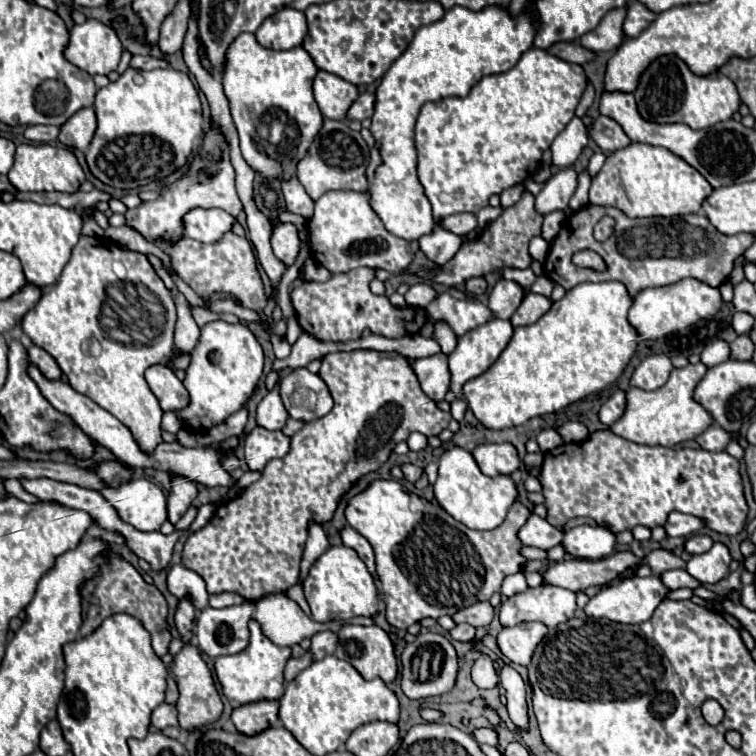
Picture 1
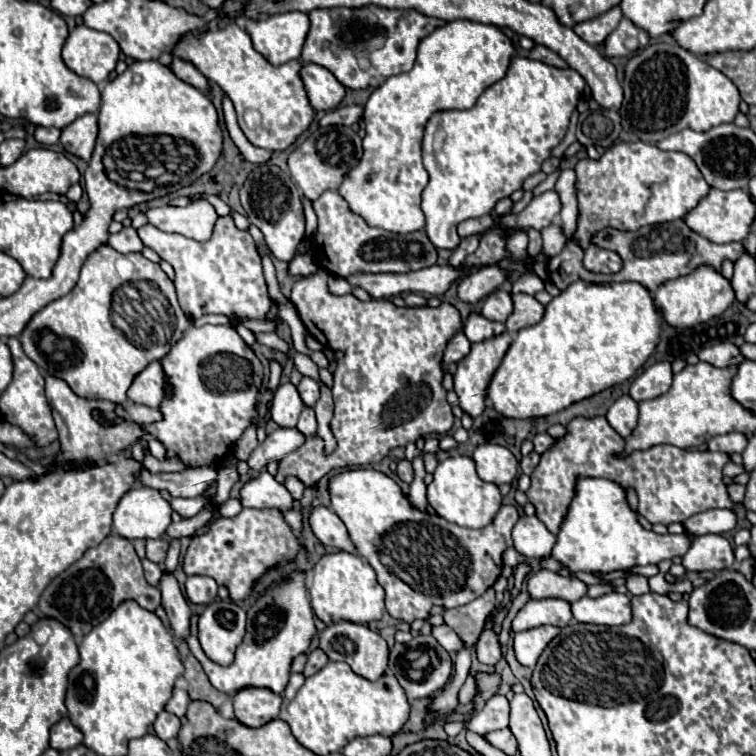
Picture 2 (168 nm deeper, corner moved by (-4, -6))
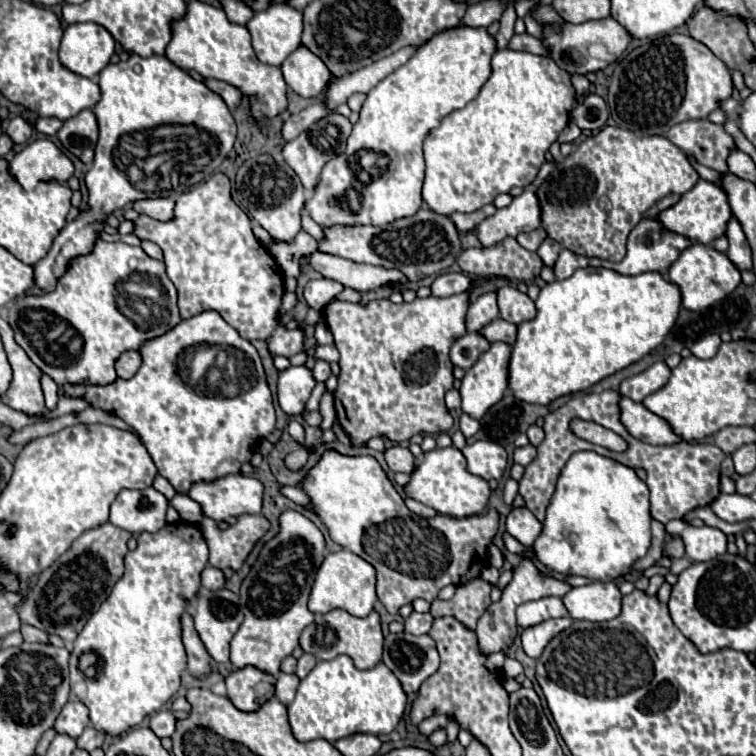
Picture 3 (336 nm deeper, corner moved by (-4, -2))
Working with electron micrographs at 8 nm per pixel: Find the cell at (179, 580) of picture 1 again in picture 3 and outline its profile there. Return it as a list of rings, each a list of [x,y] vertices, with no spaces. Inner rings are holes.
[[[208,565],[208,567],[202,571],[200,585],[202,585],[204,589],[208,589],[208,591],[222,589],[222,587],[224,587],[224,575],[222,575],[222,571],[216,569],[216,567],[210,567],[210,565]]]

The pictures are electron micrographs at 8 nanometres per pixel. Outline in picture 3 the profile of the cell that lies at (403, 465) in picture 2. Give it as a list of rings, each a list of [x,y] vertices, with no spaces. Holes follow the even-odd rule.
[[[400,445],[390,447],[390,449],[386,449],[384,457],[386,457],[388,467],[390,467],[394,473],[396,473],[396,471],[410,473],[410,471],[414,469],[414,457],[412,457],[412,453],[410,453],[406,447],[400,447]]]

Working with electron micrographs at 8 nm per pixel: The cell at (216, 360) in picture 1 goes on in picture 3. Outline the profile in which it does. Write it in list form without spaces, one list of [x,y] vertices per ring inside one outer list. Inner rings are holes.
[[[204,311],[180,321],[178,327],[162,337],[144,343],[140,349],[142,367],[130,381],[118,379],[104,387],[64,385],[60,395],[84,397],[102,411],[114,411],[114,415],[136,429],[158,473],[166,477],[178,493],[188,493],[196,481],[212,481],[228,473],[240,473],[240,465],[252,457],[252,445],[264,439],[276,423],[260,355],[246,339],[232,331],[234,329],[216,311]],[[202,343],[214,345],[218,351],[224,349],[228,353],[228,369],[220,371],[216,363],[212,363],[202,379],[180,375],[176,367],[180,353],[186,347]]]

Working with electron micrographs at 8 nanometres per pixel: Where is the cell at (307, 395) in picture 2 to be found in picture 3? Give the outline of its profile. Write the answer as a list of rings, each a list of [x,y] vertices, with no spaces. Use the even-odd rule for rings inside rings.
[[[316,361],[314,369],[312,369],[312,375],[318,383],[324,383],[328,377],[330,377],[330,365],[324,363],[324,361]]]

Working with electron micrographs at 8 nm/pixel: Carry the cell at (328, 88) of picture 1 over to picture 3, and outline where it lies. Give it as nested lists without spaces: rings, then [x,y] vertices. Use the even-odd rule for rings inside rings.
[[[298,47],[282,63],[282,73],[288,87],[302,97],[322,95],[322,91],[326,91],[326,83],[332,79],[324,61],[306,47]]]

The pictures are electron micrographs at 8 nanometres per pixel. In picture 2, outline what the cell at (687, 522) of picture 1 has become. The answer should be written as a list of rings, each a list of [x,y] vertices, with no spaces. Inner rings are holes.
[[[710,509],[698,513],[684,521],[684,527],[692,535],[706,535],[706,533],[726,533],[736,527],[736,511],[732,509]]]

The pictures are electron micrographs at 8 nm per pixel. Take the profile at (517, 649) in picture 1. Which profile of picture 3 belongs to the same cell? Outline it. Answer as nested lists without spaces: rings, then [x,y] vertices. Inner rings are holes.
[[[562,617],[562,619],[548,619],[548,621],[542,621],[534,627],[528,627],[522,631],[520,639],[522,639],[522,649],[528,657],[534,657],[538,659],[542,655],[542,649],[548,645],[548,641],[558,635],[560,631],[564,631],[566,627],[570,627],[570,619],[568,617]]]

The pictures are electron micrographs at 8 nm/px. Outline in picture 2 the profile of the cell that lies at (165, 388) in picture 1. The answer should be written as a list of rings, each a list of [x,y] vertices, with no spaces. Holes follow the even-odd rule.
[[[158,361],[148,363],[144,371],[140,371],[130,389],[128,389],[128,399],[134,403],[142,403],[148,407],[158,407],[162,401],[162,395],[166,395],[166,381],[162,379],[162,367]]]

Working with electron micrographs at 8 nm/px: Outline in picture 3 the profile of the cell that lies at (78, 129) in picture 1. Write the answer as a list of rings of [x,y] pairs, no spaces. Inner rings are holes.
[[[84,109],[76,117],[64,121],[62,129],[58,131],[58,139],[84,165],[90,165],[98,141],[98,123],[94,113],[90,109]]]

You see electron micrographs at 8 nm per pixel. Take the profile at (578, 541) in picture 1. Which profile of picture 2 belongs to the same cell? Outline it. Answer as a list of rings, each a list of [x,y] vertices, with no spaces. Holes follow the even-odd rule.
[[[578,477],[574,487],[574,499],[566,511],[566,517],[556,535],[556,543],[552,547],[552,557],[564,565],[570,573],[586,571],[586,573],[606,573],[616,569],[630,569],[632,565],[650,565],[660,563],[662,559],[672,559],[676,555],[684,555],[686,547],[690,547],[690,539],[686,535],[658,535],[654,531],[646,531],[638,523],[638,511],[628,505],[626,489],[620,483],[610,479],[596,477]]]

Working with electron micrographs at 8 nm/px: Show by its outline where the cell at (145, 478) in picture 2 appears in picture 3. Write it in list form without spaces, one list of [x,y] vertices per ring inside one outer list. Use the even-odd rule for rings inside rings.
[[[224,475],[214,483],[194,483],[188,497],[200,503],[204,517],[228,521],[244,513],[260,513],[262,483],[254,477]]]

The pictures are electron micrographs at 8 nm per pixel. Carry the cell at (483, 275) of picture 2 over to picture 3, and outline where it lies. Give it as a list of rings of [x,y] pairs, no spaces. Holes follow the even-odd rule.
[[[444,273],[440,277],[436,277],[436,281],[432,283],[432,295],[436,297],[450,297],[456,293],[464,293],[472,287],[472,279],[464,273]]]

